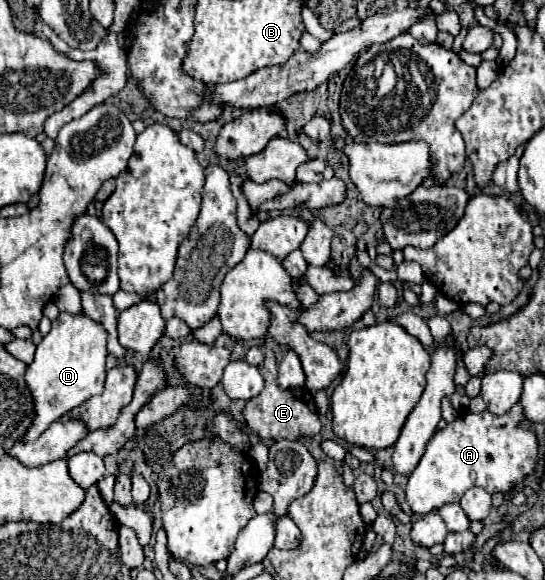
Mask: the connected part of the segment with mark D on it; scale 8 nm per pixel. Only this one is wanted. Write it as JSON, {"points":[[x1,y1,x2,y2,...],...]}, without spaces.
{"points":[[60,312,60,316,52,322,52,330,38,344,34,362,26,370,26,384,34,396,36,418,22,440,36,440,54,420,62,418,74,406,80,406,90,396,96,396,104,390,108,356,106,340,108,332,102,322,92,320,84,312]]}

